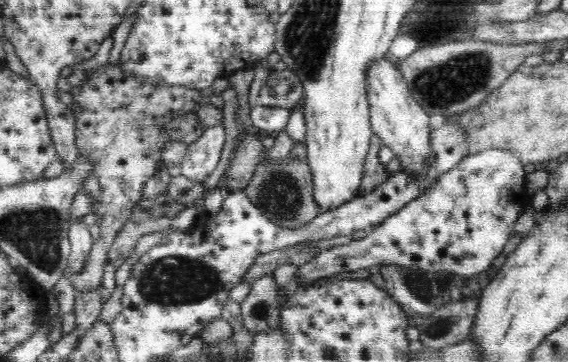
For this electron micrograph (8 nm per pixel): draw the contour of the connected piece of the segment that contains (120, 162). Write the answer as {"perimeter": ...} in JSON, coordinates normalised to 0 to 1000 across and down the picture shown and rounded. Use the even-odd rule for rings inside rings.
{"perimeter":[[[176,182],[173,193],[151,204],[151,232],[130,243],[127,254],[130,287],[134,287],[134,403],[139,425],[148,439],[158,439],[165,450],[165,470],[151,486],[148,508],[143,514],[148,533],[155,533],[165,564],[162,564],[162,588],[176,599],[174,627],[178,630],[176,652],[164,666],[162,691],[151,718],[148,746],[141,760],[123,760],[132,809],[146,809],[176,793],[181,779],[181,751],[188,721],[188,696],[208,652],[210,635],[222,619],[232,594],[232,577],[252,552],[250,514],[264,494],[275,472],[275,448],[282,448],[285,425],[282,414],[289,398],[299,392],[299,376],[289,365],[289,348],[338,304],[349,298],[356,282],[352,246],[345,240],[329,240],[327,235],[310,238],[278,238],[271,227],[254,224],[246,213],[229,207],[225,193],[204,182]]]}

